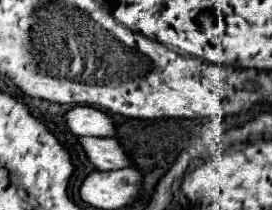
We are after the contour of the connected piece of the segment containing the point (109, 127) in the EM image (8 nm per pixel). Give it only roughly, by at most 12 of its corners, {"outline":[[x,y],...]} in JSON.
{"outline":[[88,105],[66,115],[74,135],[116,137],[114,119]]}

